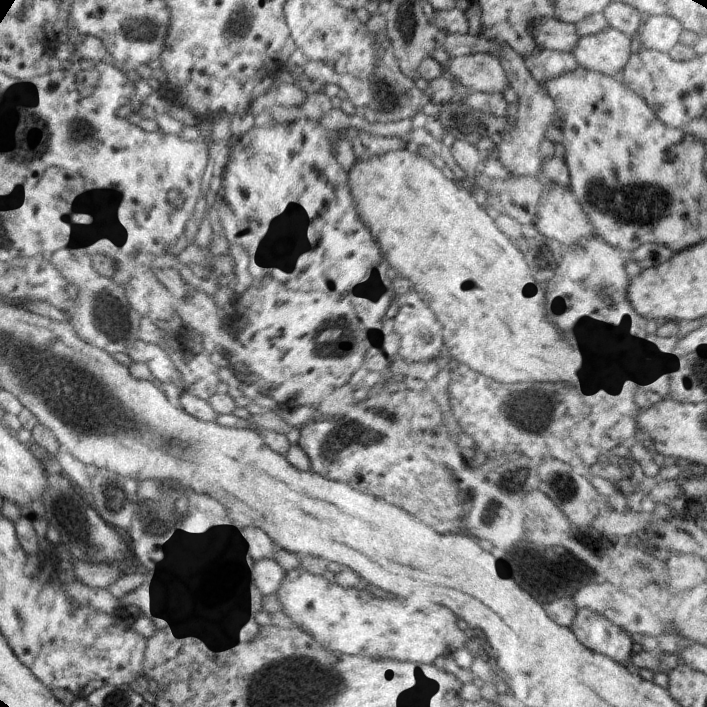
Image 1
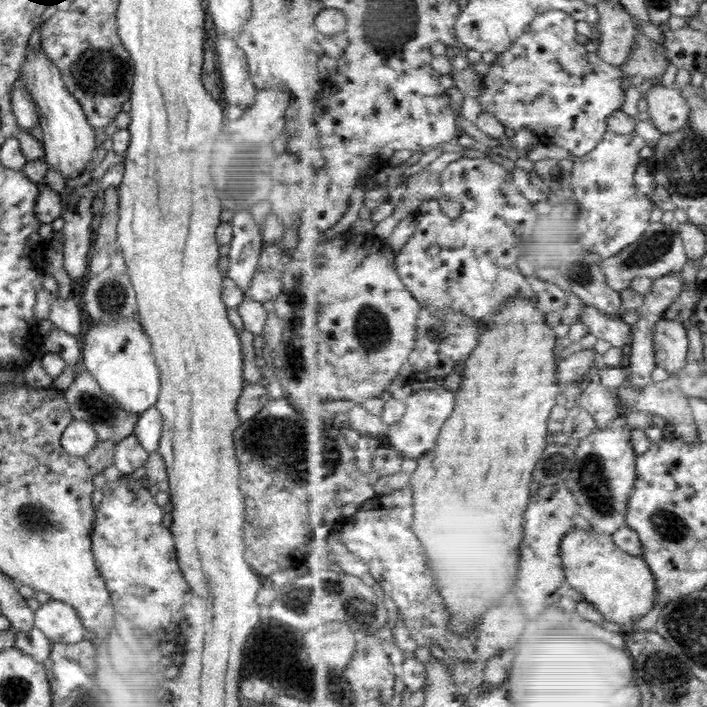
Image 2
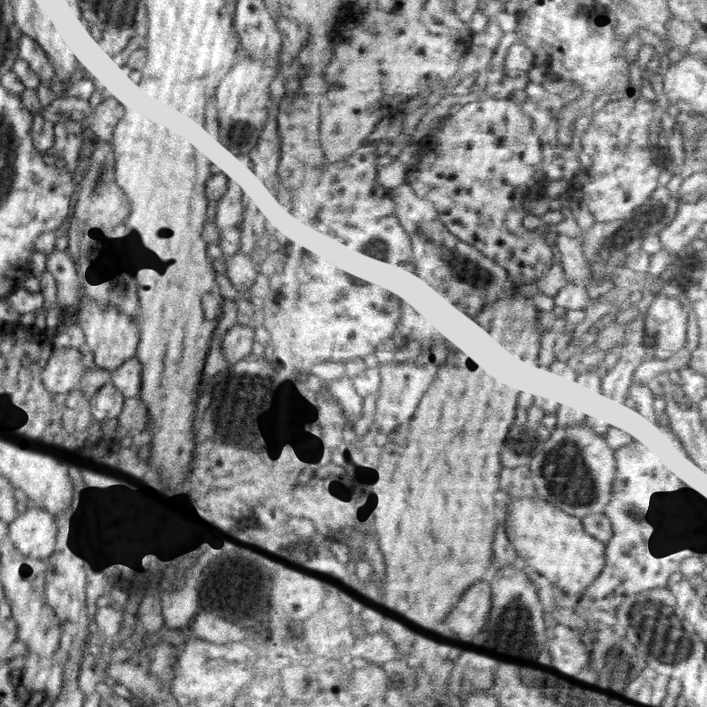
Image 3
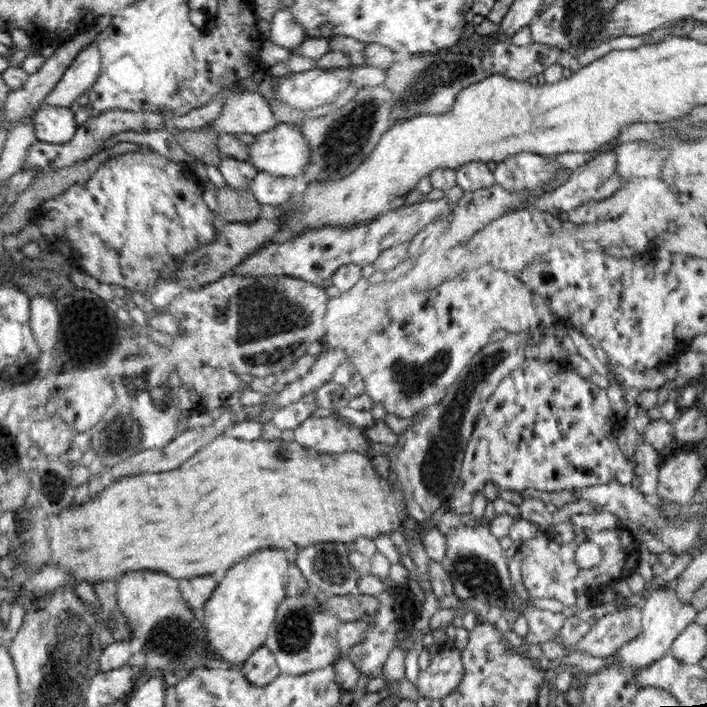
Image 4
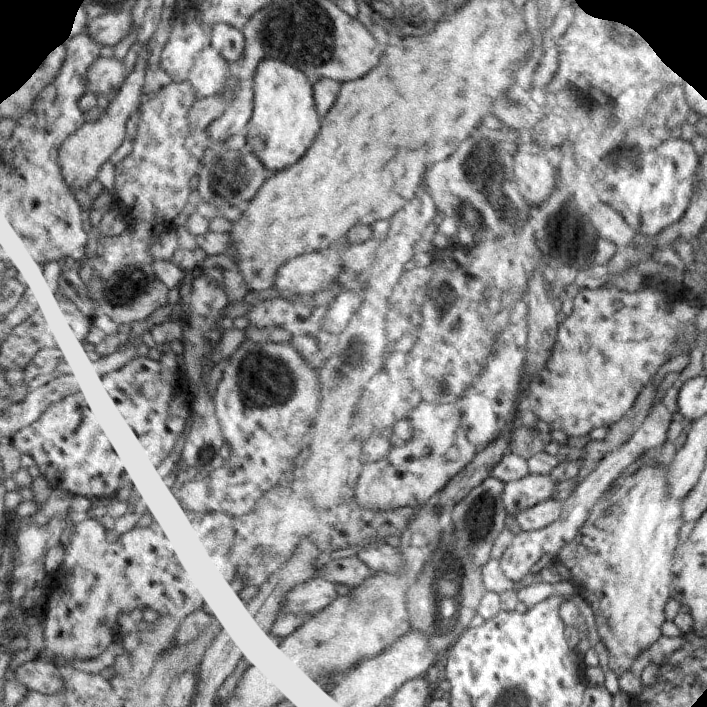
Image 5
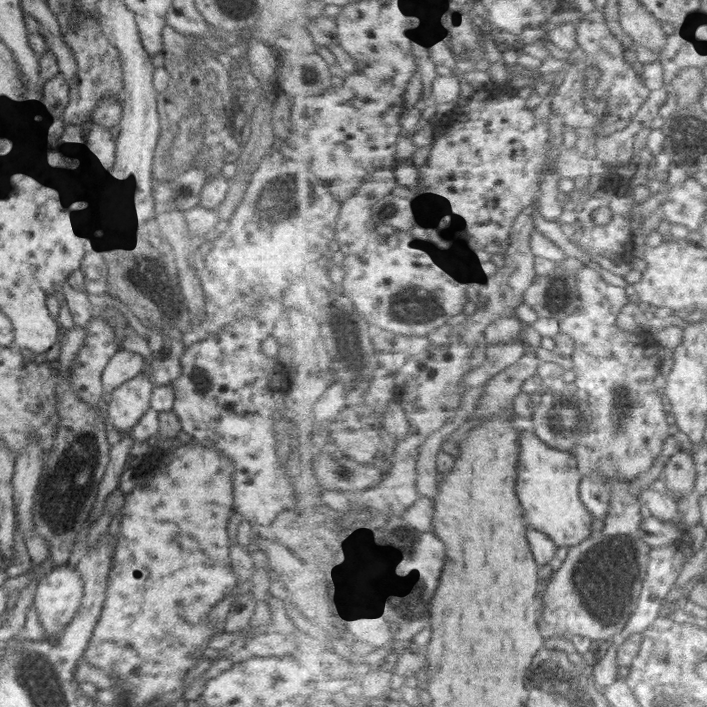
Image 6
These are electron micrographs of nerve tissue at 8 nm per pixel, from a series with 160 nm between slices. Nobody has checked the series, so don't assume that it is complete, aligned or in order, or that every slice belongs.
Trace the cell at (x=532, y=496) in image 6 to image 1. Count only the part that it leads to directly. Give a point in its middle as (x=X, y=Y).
(x=695, y=284)

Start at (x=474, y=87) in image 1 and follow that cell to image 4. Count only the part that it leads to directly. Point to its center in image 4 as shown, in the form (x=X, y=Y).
(x=444, y=672)

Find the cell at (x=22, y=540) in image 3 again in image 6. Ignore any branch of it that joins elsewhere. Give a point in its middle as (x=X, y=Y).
(x=58, y=592)

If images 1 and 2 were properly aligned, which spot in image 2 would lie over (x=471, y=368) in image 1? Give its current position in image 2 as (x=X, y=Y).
(x=413, y=493)

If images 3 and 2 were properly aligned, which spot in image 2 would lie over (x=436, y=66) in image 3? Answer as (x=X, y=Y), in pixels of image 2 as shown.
(x=422, y=123)

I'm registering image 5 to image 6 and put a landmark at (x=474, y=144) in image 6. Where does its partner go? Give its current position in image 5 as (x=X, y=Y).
(x=91, y=464)

